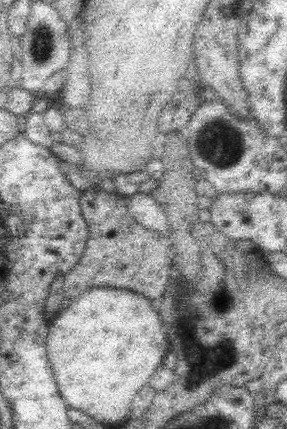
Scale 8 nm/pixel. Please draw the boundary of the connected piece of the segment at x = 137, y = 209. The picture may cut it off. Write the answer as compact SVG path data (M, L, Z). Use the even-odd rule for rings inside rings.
M137 193L133 196L125 195L128 213L146 229L165 232L168 228L168 218L163 209L164 202L158 202L151 194Z

